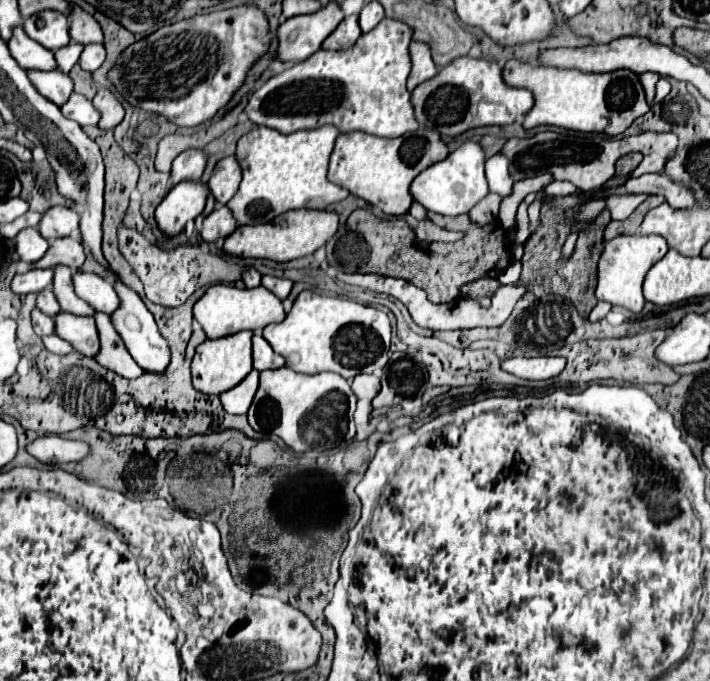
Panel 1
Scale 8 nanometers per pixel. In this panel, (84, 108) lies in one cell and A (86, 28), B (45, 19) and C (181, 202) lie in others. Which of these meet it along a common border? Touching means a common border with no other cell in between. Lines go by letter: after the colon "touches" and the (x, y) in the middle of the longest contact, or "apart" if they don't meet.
A: apart
B: apart
C: apart

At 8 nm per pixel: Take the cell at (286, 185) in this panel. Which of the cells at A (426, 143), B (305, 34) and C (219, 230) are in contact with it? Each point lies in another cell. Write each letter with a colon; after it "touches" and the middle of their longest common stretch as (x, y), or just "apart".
A: touches (328, 168)
B: apart
C: touches (232, 214)

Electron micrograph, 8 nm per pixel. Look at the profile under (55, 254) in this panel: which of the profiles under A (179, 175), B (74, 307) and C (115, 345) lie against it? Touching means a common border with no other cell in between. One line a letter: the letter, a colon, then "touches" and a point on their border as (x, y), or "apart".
A: apart
B: touches (65, 266)
C: apart

